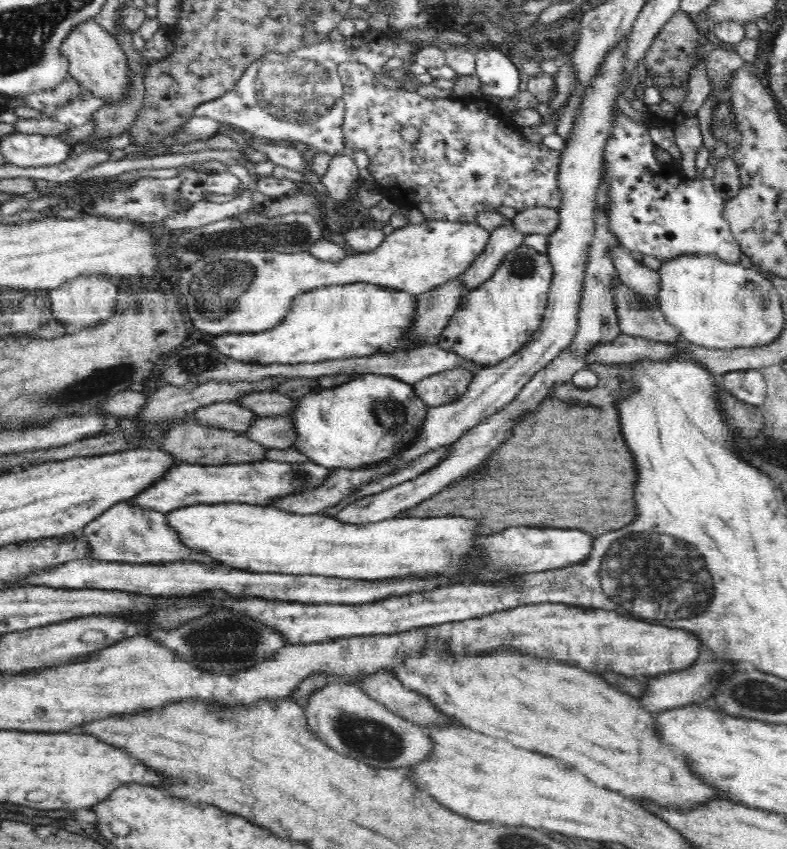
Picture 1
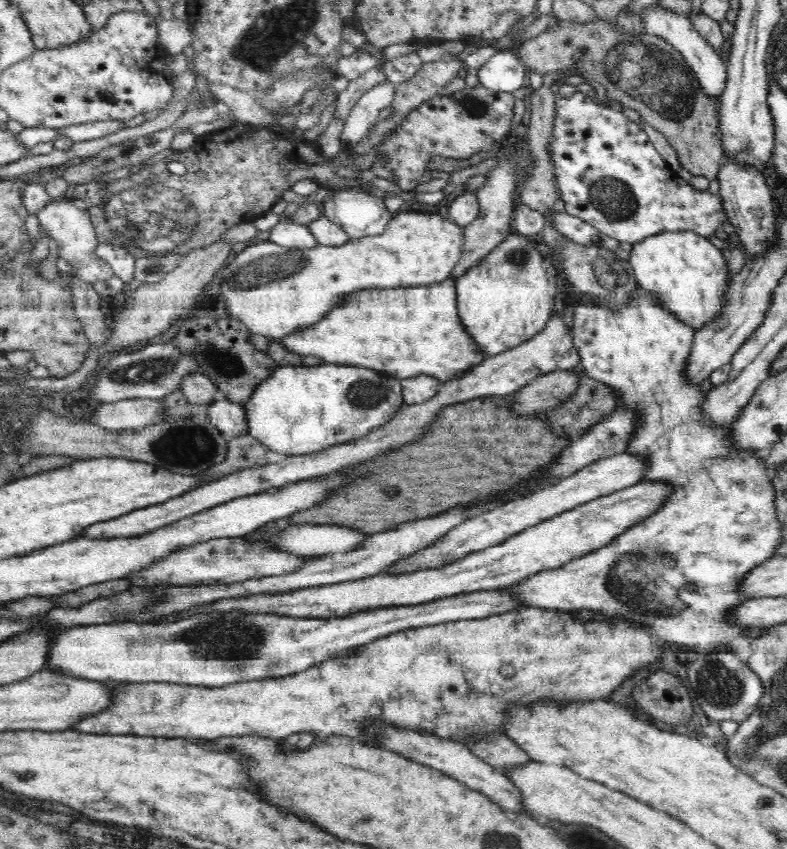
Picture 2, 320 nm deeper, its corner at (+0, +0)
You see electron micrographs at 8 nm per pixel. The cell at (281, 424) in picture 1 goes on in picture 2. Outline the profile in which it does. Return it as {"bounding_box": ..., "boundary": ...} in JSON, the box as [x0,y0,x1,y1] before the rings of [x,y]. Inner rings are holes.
{"bounding_box":[206,399,247,439],"boundary":[[[214,399],[207,404],[206,412],[211,424],[222,436],[229,439],[247,434],[247,413],[243,405],[234,404],[226,399]]]}

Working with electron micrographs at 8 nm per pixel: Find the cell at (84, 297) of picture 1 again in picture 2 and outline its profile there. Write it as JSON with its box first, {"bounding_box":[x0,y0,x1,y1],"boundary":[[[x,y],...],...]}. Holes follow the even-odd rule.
{"bounding_box":[36,197,115,284],"boundary":[[[53,197],[36,215],[41,222],[42,228],[56,241],[59,258],[64,259],[66,263],[72,263],[73,274],[82,277],[82,280],[88,284],[93,284],[98,280],[108,280],[115,276],[112,267],[94,254],[99,239],[87,211],[78,208],[72,200],[66,201],[66,199]]]}

